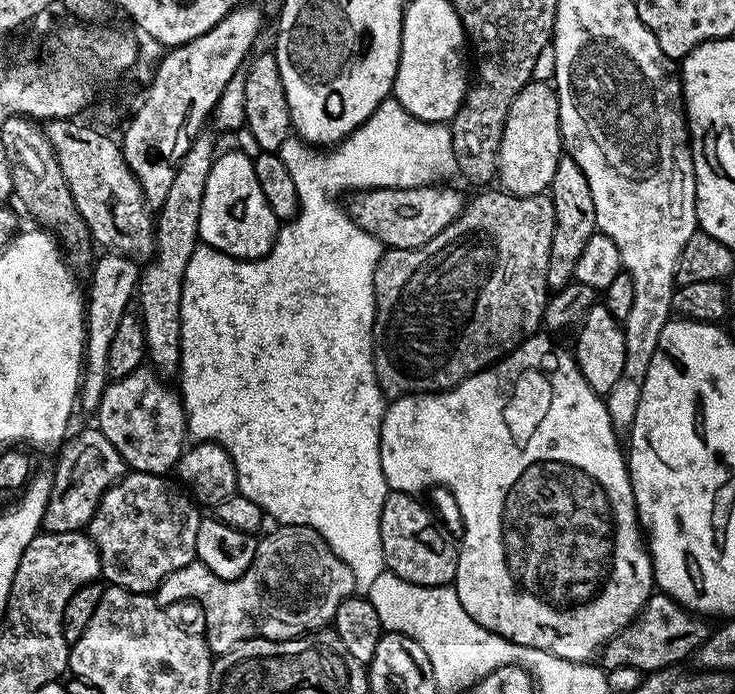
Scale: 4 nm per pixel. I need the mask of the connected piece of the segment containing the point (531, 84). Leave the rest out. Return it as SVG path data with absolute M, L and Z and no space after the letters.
M539 78L528 81L528 85L514 98L510 110L506 114L506 122L502 130L498 149L498 184L503 191L512 196L539 196L547 193L552 186L554 170L562 155L560 138L560 119L558 118L558 98L556 89L551 83L543 84Z

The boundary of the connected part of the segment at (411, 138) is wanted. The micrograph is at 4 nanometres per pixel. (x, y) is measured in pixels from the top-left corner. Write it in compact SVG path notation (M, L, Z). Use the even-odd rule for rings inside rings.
M394 98L379 101L374 114L369 116L367 122L355 125L333 148L336 148L333 152L304 152L300 156L301 166L312 168L312 226L303 218L287 221L277 231L274 246L261 260L235 260L233 256L228 256L206 243L197 244L184 275L184 293L180 307L182 338L178 391L184 401L184 415L188 418L188 436L196 442L208 441L217 444L228 452L236 471L239 495L250 498L250 502L258 502L264 513L271 519L272 516L276 519L277 525L310 526L325 540L330 550L334 550L334 554L342 558L346 566L350 566L354 574L356 592L366 594L370 586L374 586L378 574L386 570L380 519L382 506L390 491L382 474L380 457L380 427L384 421L386 397L376 381L376 362L372 359L372 327L376 321L374 270L382 255L382 245L370 234L366 234L366 230L359 228L343 207L339 208L332 201L332 192L355 194L370 188L423 188L447 181L444 180L447 176L455 177L458 169L451 127L448 124L431 124L414 118Z

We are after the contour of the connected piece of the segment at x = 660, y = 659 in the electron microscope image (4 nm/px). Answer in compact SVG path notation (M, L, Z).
M663 594L648 597L639 614L614 639L608 641L598 653L599 667L605 672L618 670L618 666L634 666L642 673L660 672L664 668L683 665L688 655L699 653L710 635L709 621L699 614L683 608L678 601Z

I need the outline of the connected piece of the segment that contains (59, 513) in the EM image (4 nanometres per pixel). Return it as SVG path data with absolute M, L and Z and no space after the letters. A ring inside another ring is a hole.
M99 427L84 428L74 436L63 441L59 449L60 457L56 460L56 472L51 473L52 489L42 525L45 532L79 532L87 529L104 492L126 475L122 454L110 446L110 438L106 438Z

